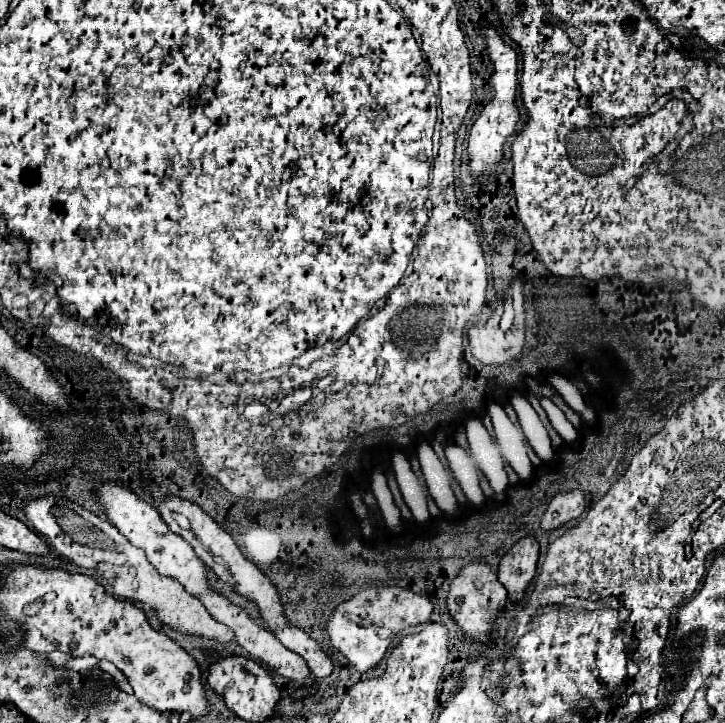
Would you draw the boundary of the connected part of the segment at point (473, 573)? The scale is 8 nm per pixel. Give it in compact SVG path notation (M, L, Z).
M472 560L452 578L446 606L452 618L458 622L458 626L464 630L468 638L490 644L492 642L492 636L490 636L492 620L496 618L496 612L506 604L506 600L508 600L508 592L496 578L496 572L492 570L492 566L484 560Z

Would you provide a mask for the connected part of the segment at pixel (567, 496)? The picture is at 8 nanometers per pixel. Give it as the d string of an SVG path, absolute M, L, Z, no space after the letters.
M568 490L568 492L560 492L552 498L552 502L548 504L548 510L542 518L542 528L544 530L552 530L558 528L560 524L578 518L586 508L584 502L584 494L580 490Z

